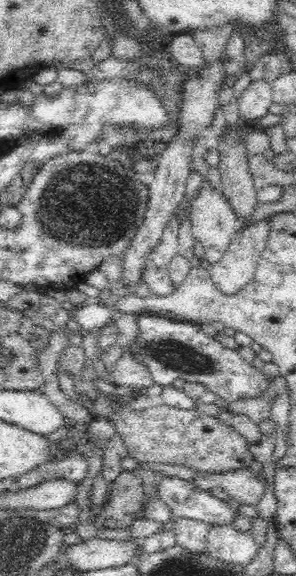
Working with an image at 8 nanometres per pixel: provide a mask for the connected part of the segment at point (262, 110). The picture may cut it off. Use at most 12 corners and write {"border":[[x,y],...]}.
{"border":[[252,80],[237,100],[242,120],[267,113],[272,84]]}

